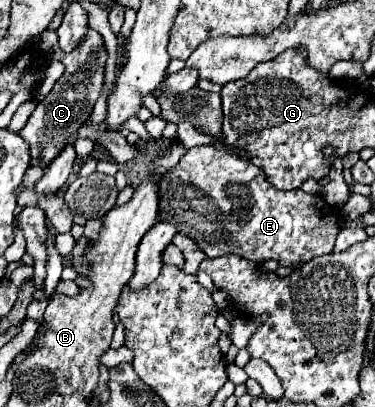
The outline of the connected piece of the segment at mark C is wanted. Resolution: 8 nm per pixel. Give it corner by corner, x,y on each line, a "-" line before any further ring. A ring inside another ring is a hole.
89,30
85,34
85,38
81,40
79,48
75,48
71,54
63,56
65,74
55,84
51,94
41,104
37,104
29,122
19,132
19,136
23,140
27,140
31,148
41,148
41,154
33,156
33,160
31,160
33,166
41,164
41,162
49,164
61,152
61,148
65,146
65,140
69,140
83,122
87,122
87,118
93,112
93,104
99,98
99,92
103,88
105,60
107,60
107,50
105,50
103,38
97,30
-
33,130
35,130
35,136
33,136

